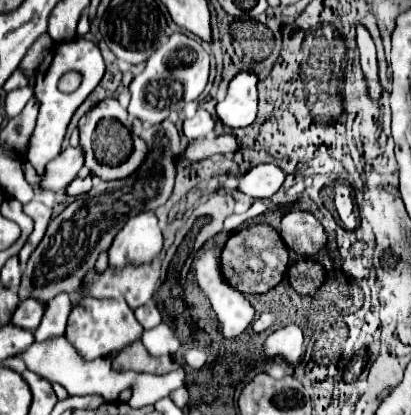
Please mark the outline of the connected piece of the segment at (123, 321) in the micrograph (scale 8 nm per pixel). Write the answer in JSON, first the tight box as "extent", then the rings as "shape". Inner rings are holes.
{"extent":[68,297,142,359],"shape":[[[84,297],[68,317],[68,339],[82,359],[98,359],[112,351],[122,351],[126,345],[142,337],[142,325],[124,299],[94,299]]]}

